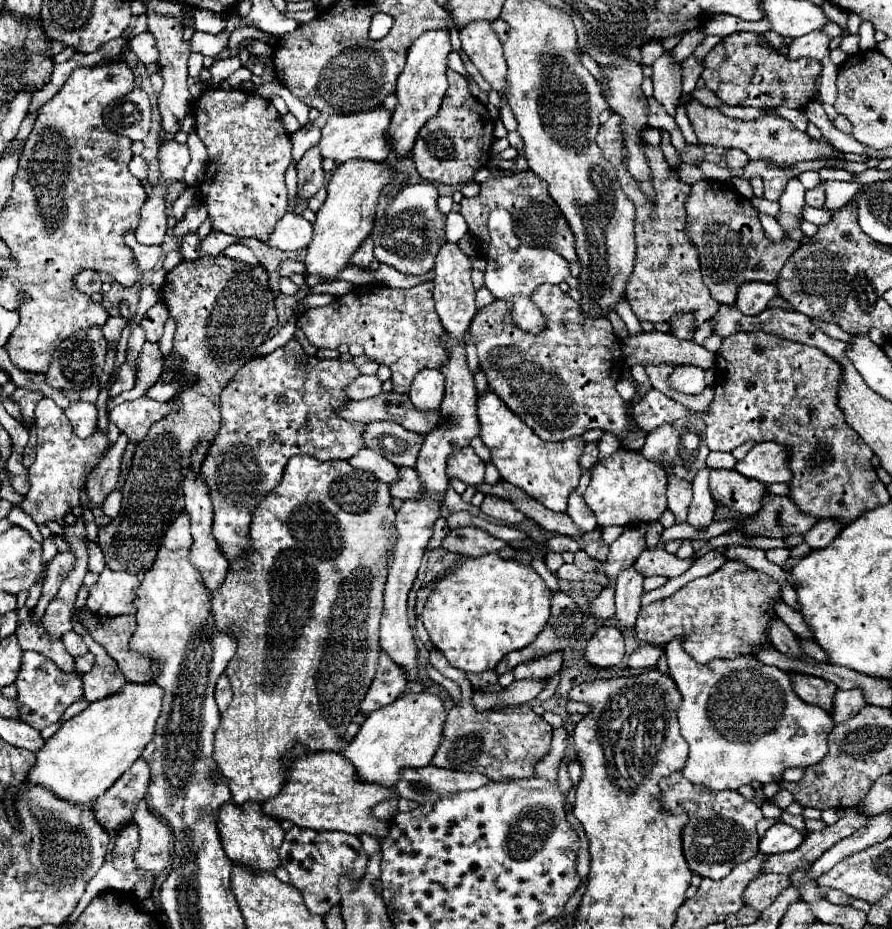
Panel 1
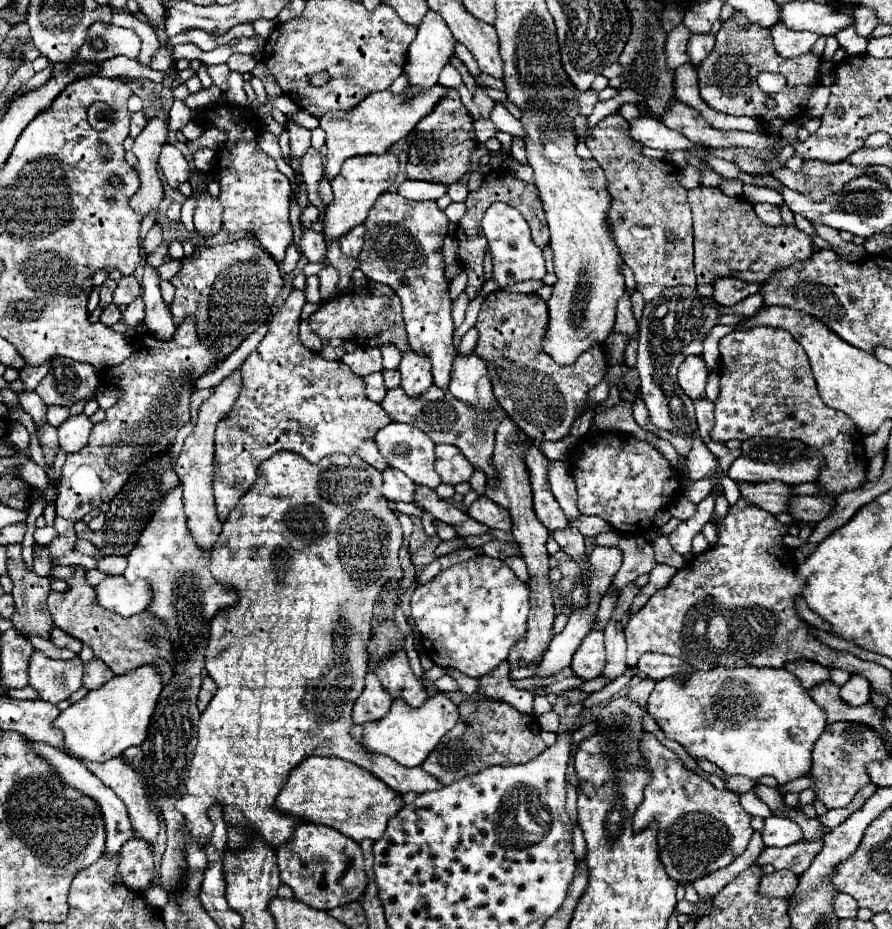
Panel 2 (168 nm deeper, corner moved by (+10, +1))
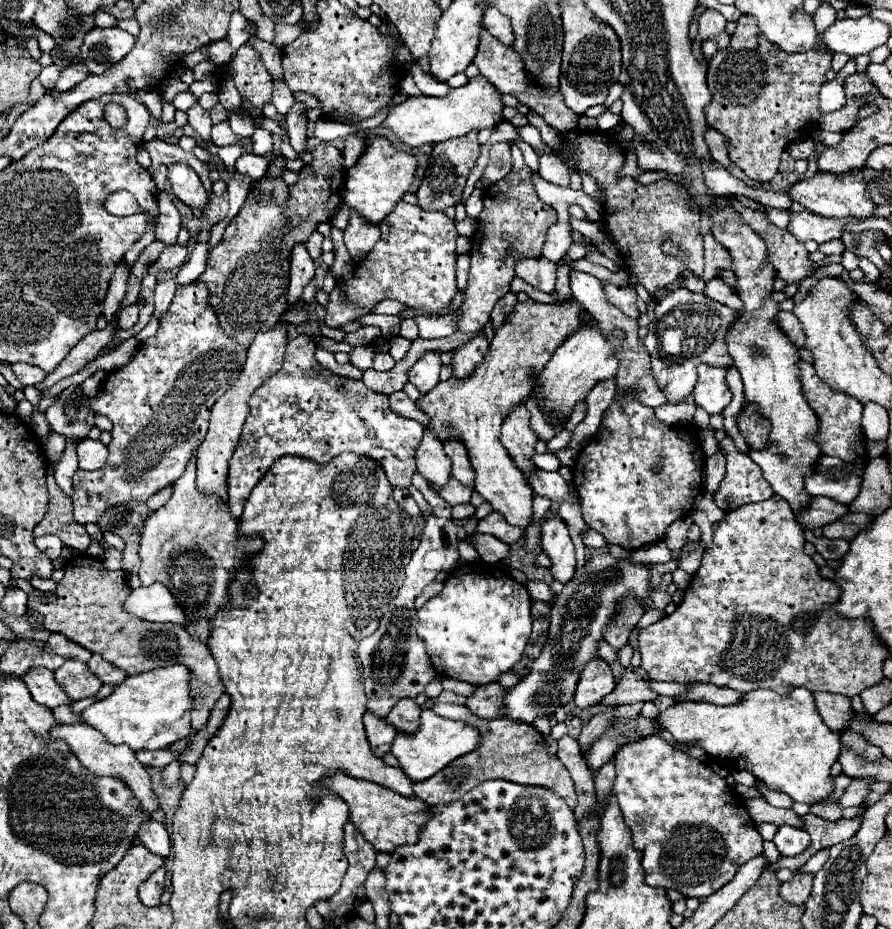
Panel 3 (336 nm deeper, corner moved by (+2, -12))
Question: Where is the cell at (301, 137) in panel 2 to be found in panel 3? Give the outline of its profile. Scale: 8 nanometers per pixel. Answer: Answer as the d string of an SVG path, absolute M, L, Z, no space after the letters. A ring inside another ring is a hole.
M295 102L285 114L285 120L287 120L287 134L291 138L291 146L297 152L305 152L307 150L307 106Z

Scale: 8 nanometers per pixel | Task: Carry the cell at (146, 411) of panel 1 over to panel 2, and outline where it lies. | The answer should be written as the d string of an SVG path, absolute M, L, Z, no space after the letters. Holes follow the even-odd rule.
M189 317L175 331L171 341L159 341L155 335L137 335L133 339L133 353L117 367L105 369L103 381L111 381L123 391L123 397L107 409L105 421L93 425L91 441L83 451L71 453L63 465L63 477L57 497L55 531L57 537L47 545L51 553L49 581L55 581L53 569L57 559L75 549L75 521L81 521L93 507L111 501L129 475L145 463L151 455L165 451L175 441L175 433L189 421L189 397L193 393L193 379L213 371L219 363L213 347L205 347L195 333L195 319Z

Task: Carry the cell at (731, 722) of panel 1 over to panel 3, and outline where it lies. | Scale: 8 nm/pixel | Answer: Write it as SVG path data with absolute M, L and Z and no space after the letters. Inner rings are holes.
M795 688L789 696L781 696L771 690L755 690L745 696L741 704L733 706L713 706L707 702L679 702L659 714L659 722L665 730L669 730L677 742L693 742L697 740L699 746L719 764L729 766L733 770L749 770L759 782L773 790L781 790L791 796L793 802L817 804L829 798L835 790L831 778L831 766L841 752L839 736L831 732L815 706L813 692L807 688Z

